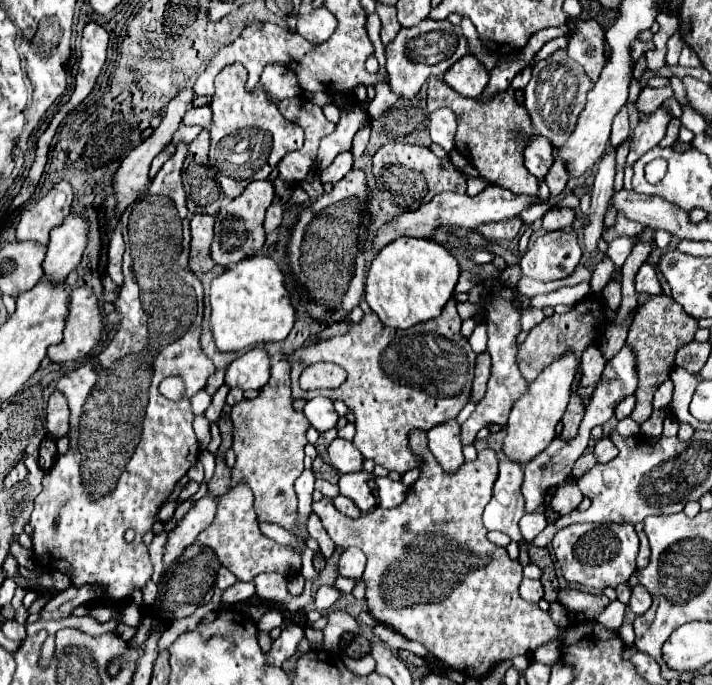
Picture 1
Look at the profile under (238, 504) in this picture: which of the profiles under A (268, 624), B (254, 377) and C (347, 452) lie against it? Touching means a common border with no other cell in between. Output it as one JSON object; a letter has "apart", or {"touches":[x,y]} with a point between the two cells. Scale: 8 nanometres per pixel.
{"A":"apart","B":"apart","C":"apart"}

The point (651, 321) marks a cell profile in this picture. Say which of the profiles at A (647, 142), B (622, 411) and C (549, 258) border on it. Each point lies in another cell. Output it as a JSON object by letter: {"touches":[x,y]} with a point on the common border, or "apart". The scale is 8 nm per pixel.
{"A":"apart","B":{"touches":[635,404]},"C":"apart"}

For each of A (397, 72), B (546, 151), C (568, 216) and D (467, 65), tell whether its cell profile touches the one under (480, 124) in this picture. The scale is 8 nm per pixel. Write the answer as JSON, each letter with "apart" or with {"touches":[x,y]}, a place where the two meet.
{"A":{"touches":[435,76]},"B":{"touches":[523,158]},"C":"apart","D":{"touches":[457,91]}}

